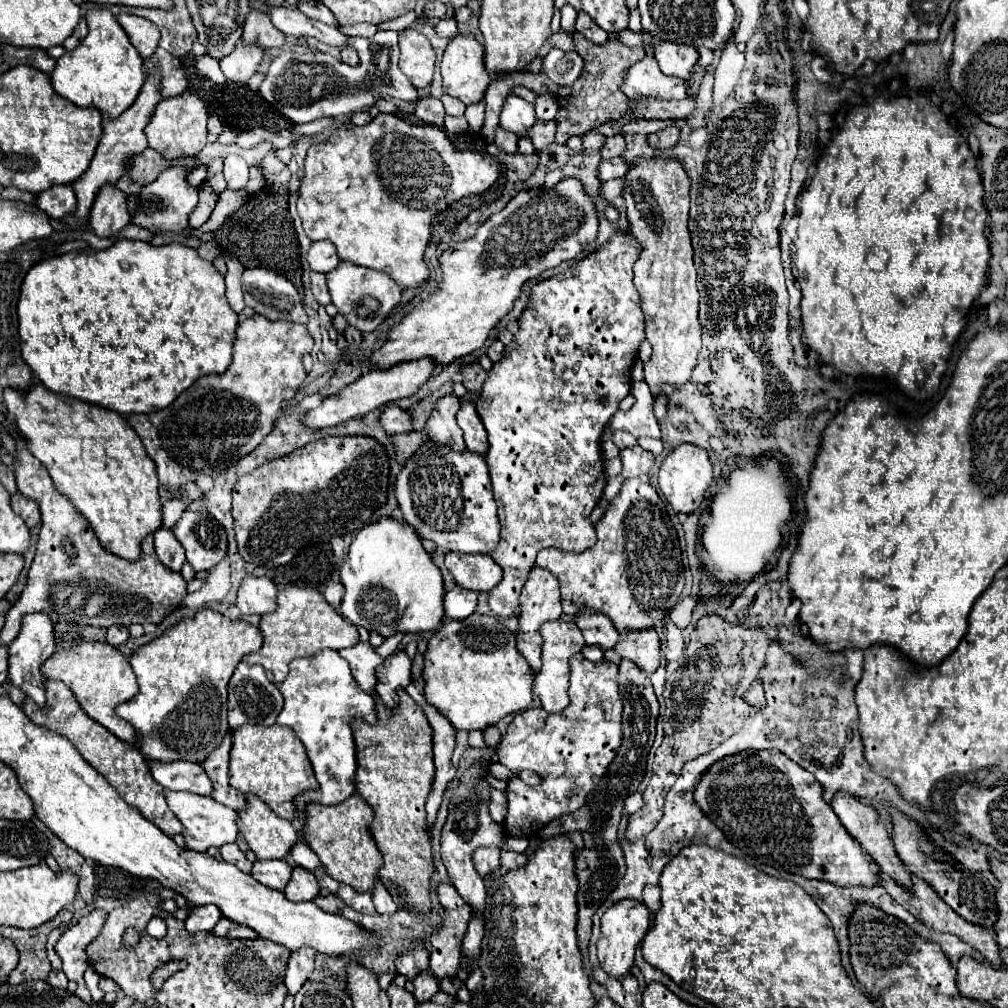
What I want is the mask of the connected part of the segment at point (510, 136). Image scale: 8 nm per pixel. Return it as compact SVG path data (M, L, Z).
M496 127L496 133L494 133L494 143L498 149L502 149L504 153L516 153L516 141L518 137L514 137L514 133L506 133L502 127Z

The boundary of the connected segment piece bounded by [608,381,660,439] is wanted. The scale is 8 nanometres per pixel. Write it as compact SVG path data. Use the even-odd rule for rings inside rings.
M634 381L632 391L636 397L636 403L628 411L617 411L608 423L611 431L628 431L636 439L641 437L660 437L660 427L658 421L652 413L652 393L644 381Z

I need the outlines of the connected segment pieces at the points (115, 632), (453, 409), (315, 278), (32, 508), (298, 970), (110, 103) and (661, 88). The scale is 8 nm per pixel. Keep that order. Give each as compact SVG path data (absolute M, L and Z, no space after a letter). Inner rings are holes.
M114 625L114 627L110 627L110 629L108 629L106 641L108 641L110 645L118 647L118 645L120 645L120 643L124 643L128 637L130 637L130 635L128 635L128 629L126 629L126 627L122 627L122 625Z
M448 393L440 397L428 417L426 423L426 433L430 439L450 445L456 451L466 449L464 439L462 439L462 429L456 423L456 413L460 409L460 399L454 393Z
M310 273L310 283L312 283L312 293L316 297L316 301L320 305L328 305L330 303L330 293L328 293L328 287L326 287L326 275L322 273Z
M14 493L12 495L12 509L14 509L14 513L18 513L24 519L24 523L28 527L36 527L40 523L40 509L34 499L28 499L20 493Z
M298 949L298 953L290 953L290 961L286 965L284 983L292 995L304 985L304 981L314 971L314 949Z
M90 9L84 19L88 21L88 35L80 45L64 53L52 71L52 85L56 93L78 107L96 107L108 117L118 117L128 109L140 93L146 79L144 59L130 43L126 31L118 25L116 17L108 9Z
M644 57L634 63L622 81L622 93L632 99L658 97L658 99L686 99L686 83L680 77L662 75L654 57Z

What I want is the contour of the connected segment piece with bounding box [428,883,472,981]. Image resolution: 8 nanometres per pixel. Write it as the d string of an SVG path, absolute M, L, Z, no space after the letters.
M452 883L438 885L436 889L440 905L444 907L444 919L438 931L428 939L430 943L430 971L438 981L454 979L462 961L462 937L472 917L470 905L458 895Z

